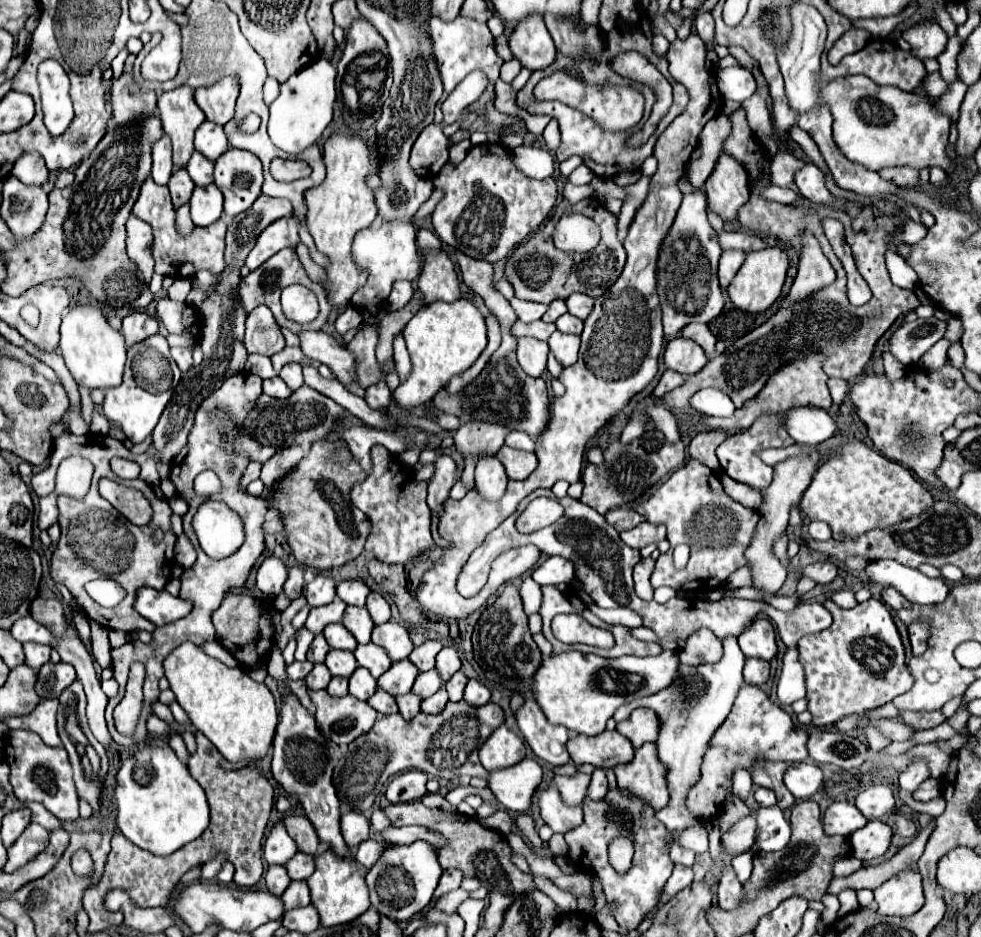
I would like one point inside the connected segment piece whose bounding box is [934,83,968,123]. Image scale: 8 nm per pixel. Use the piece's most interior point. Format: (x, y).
(950, 103)

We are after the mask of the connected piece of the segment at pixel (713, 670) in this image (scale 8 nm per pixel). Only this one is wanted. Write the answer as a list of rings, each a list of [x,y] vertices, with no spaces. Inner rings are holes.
[[[724,637],[724,655],[718,663],[710,665],[710,667],[682,667],[684,677],[678,677],[678,681],[674,685],[670,685],[668,689],[635,699],[634,701],[620,706],[614,713],[613,718],[616,723],[624,721],[630,713],[632,713],[633,705],[646,705],[650,709],[654,709],[662,721],[662,731],[660,737],[656,741],[658,745],[658,757],[660,761],[668,767],[668,787],[672,793],[670,805],[662,811],[658,811],[658,819],[666,825],[668,831],[682,831],[688,829],[692,825],[698,825],[698,819],[686,809],[684,799],[688,789],[698,783],[698,771],[700,771],[700,763],[702,763],[702,755],[708,747],[708,741],[712,739],[714,731],[722,725],[722,721],[726,719],[726,715],[730,713],[732,705],[734,705],[734,697],[738,695],[738,689],[742,687],[742,667],[744,667],[744,655],[740,653],[740,647],[736,643],[736,637]],[[686,677],[702,677],[704,683],[704,691],[702,695],[696,699],[692,695],[686,695],[686,689],[690,687]]]

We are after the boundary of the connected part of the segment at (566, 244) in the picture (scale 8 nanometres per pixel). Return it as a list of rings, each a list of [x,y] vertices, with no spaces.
[[[570,213],[558,221],[554,245],[566,253],[586,253],[600,241],[600,229],[586,215]]]

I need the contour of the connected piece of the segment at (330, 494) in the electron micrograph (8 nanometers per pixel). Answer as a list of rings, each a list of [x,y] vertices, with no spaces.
[[[314,443],[298,467],[266,495],[268,505],[284,513],[286,539],[296,561],[318,571],[340,567],[346,561],[356,559],[370,535],[370,521],[366,525],[366,515],[350,505],[350,489],[354,483],[364,481],[366,473],[354,459],[350,465],[334,463],[330,459],[334,449],[334,443]]]

